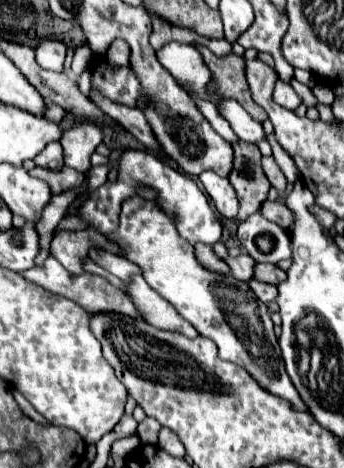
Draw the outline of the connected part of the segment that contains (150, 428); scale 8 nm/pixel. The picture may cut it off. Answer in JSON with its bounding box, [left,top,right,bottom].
[137,418,161,444]

